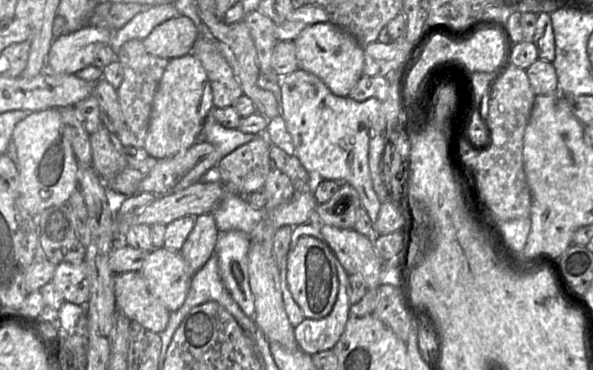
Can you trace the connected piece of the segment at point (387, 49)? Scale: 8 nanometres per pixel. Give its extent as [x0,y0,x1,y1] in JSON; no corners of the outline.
[363,33,411,77]

